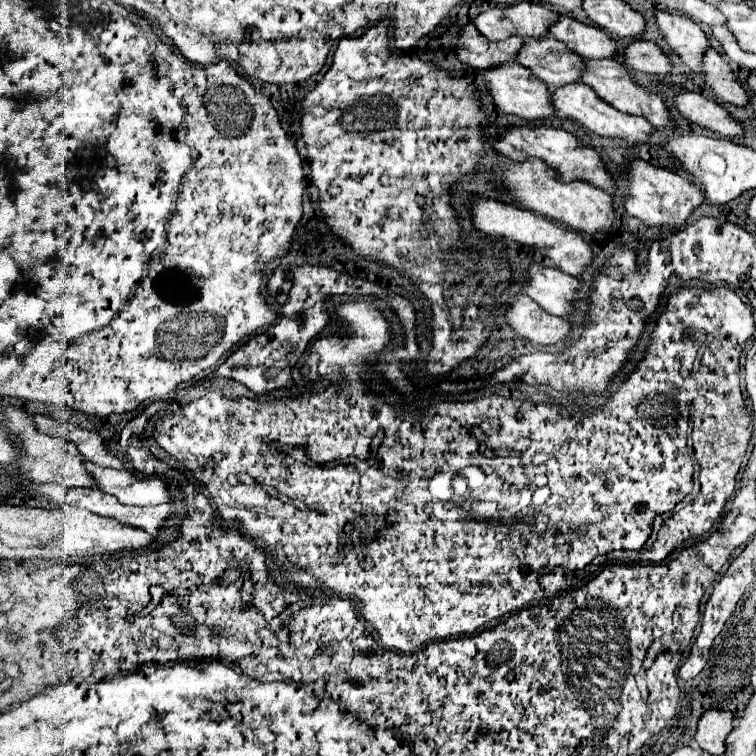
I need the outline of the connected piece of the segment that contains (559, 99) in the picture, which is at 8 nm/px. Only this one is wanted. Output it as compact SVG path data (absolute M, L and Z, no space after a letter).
M577 82L577 84L571 84L571 86L567 84L565 88L557 88L553 92L553 104L555 104L555 108L557 108L557 112L561 116L573 118L573 120L581 122L589 132L593 132L597 136L603 136L603 138L619 138L619 140L625 140L629 146L649 144L649 136L655 130L645 118L633 116L633 114L623 114L623 112L615 110L605 100L601 100L593 92L593 88L589 88L583 82Z

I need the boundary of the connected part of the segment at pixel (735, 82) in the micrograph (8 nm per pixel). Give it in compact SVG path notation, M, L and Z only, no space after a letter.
M709 48L709 52L705 52L703 64L705 64L705 82L715 92L717 98L721 98L723 102L735 104L735 106L749 104L751 98L747 90L741 86L739 78L735 76L727 60L717 50Z

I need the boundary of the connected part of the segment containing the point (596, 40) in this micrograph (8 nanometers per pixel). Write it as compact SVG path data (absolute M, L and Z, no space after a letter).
M559 16L559 22L553 24L549 34L561 40L569 50L573 50L585 60L615 58L617 54L617 42L609 38L603 30L587 26L569 16Z

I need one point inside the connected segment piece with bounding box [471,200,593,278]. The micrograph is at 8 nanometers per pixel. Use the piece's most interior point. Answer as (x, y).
(566, 248)

